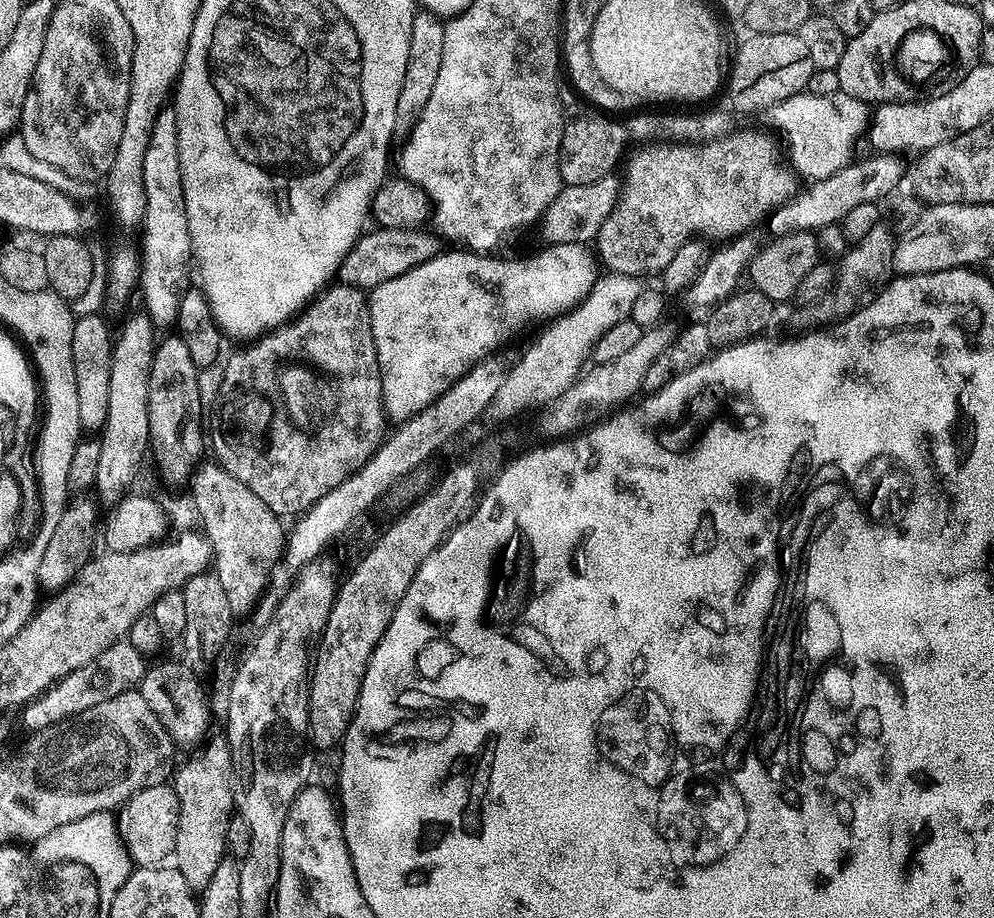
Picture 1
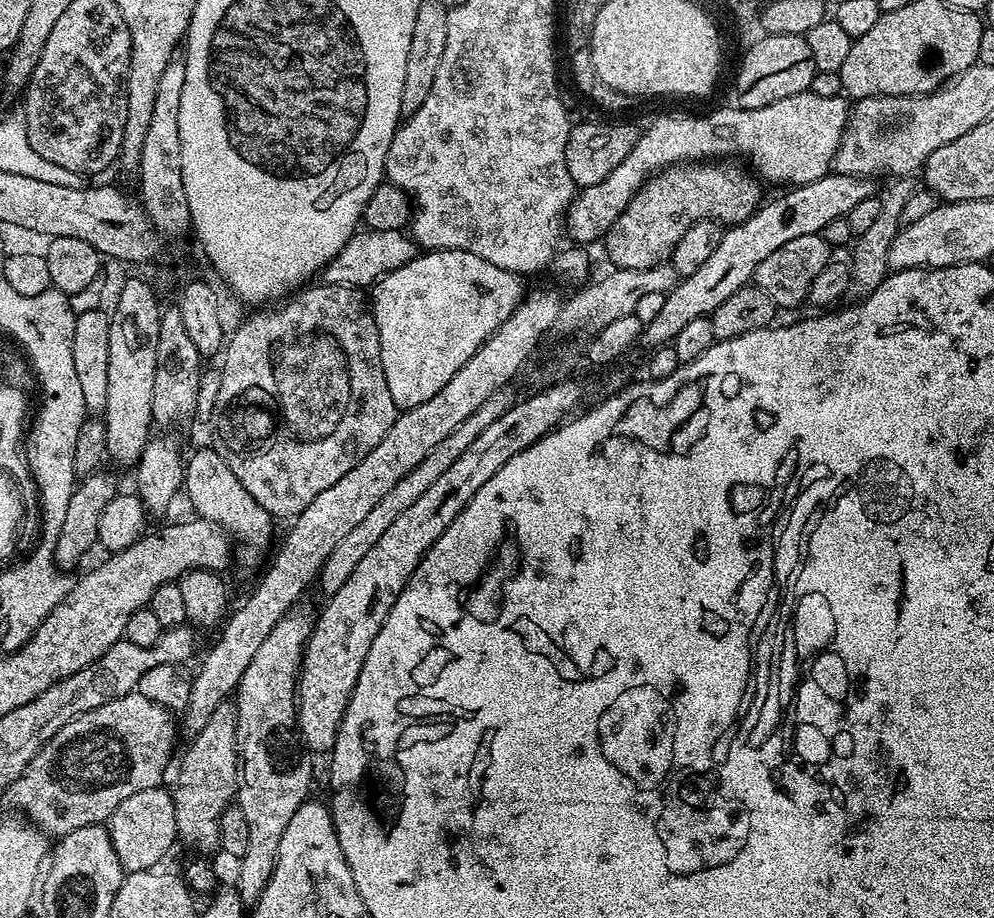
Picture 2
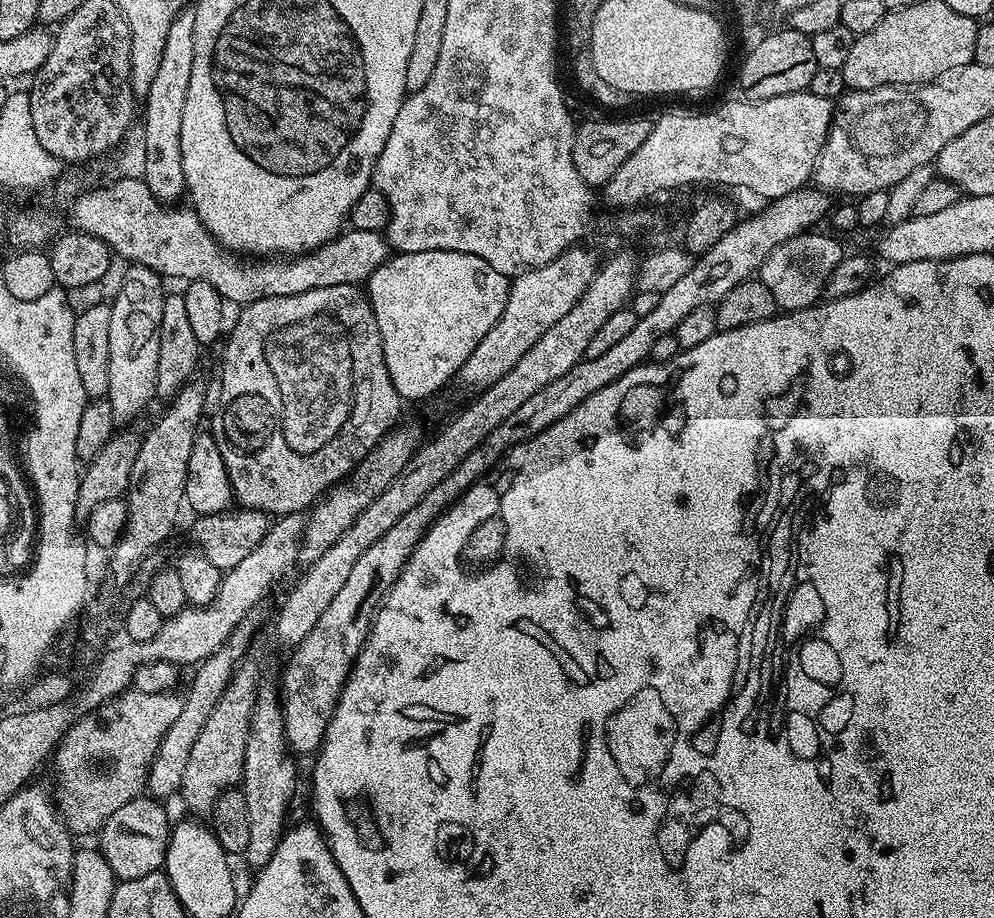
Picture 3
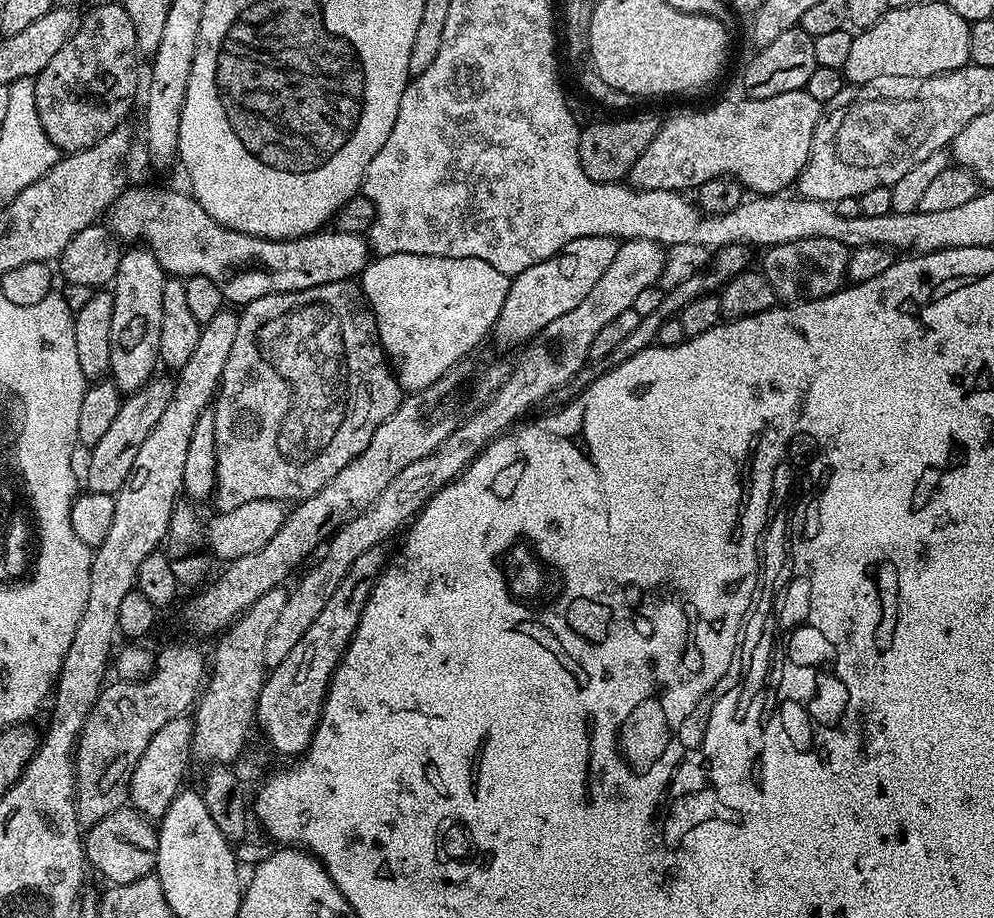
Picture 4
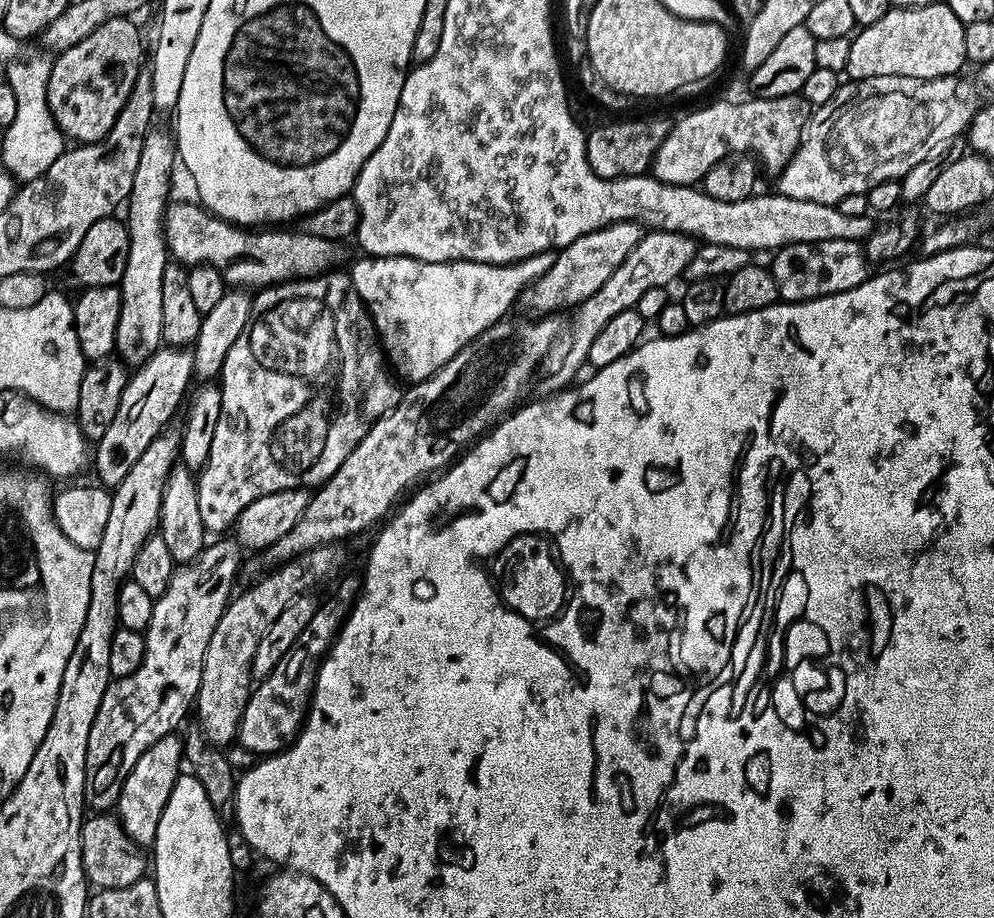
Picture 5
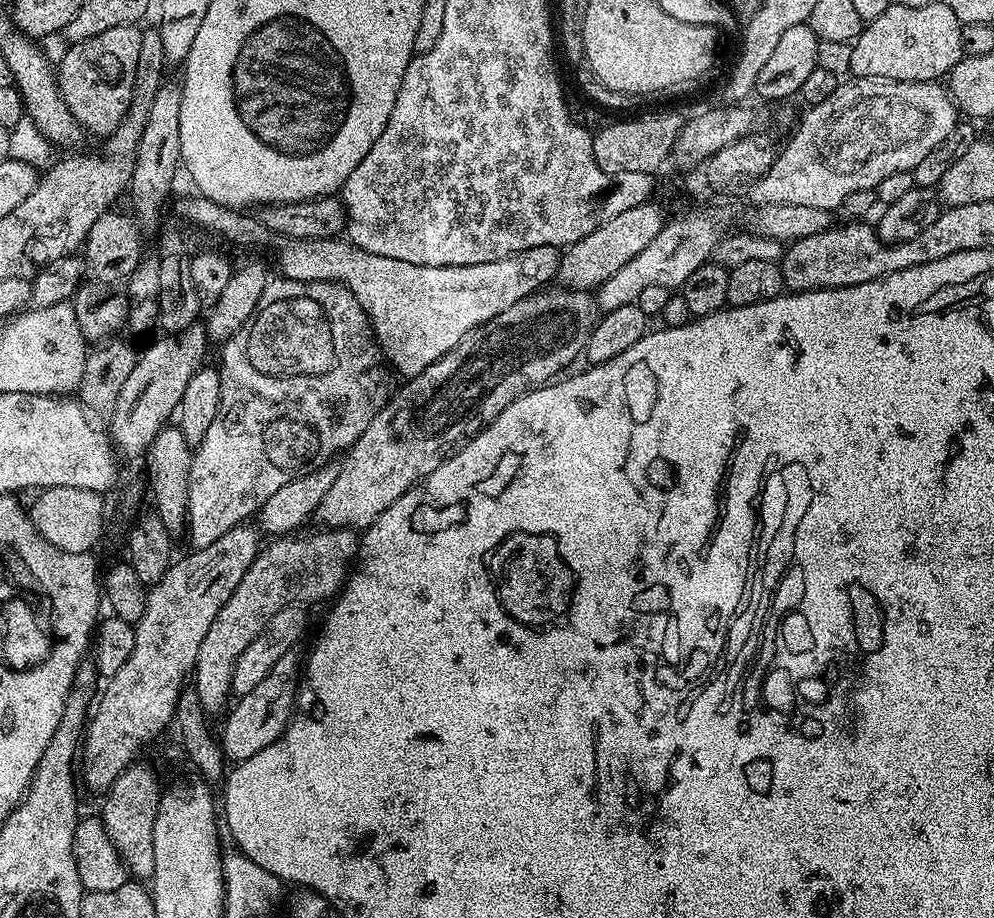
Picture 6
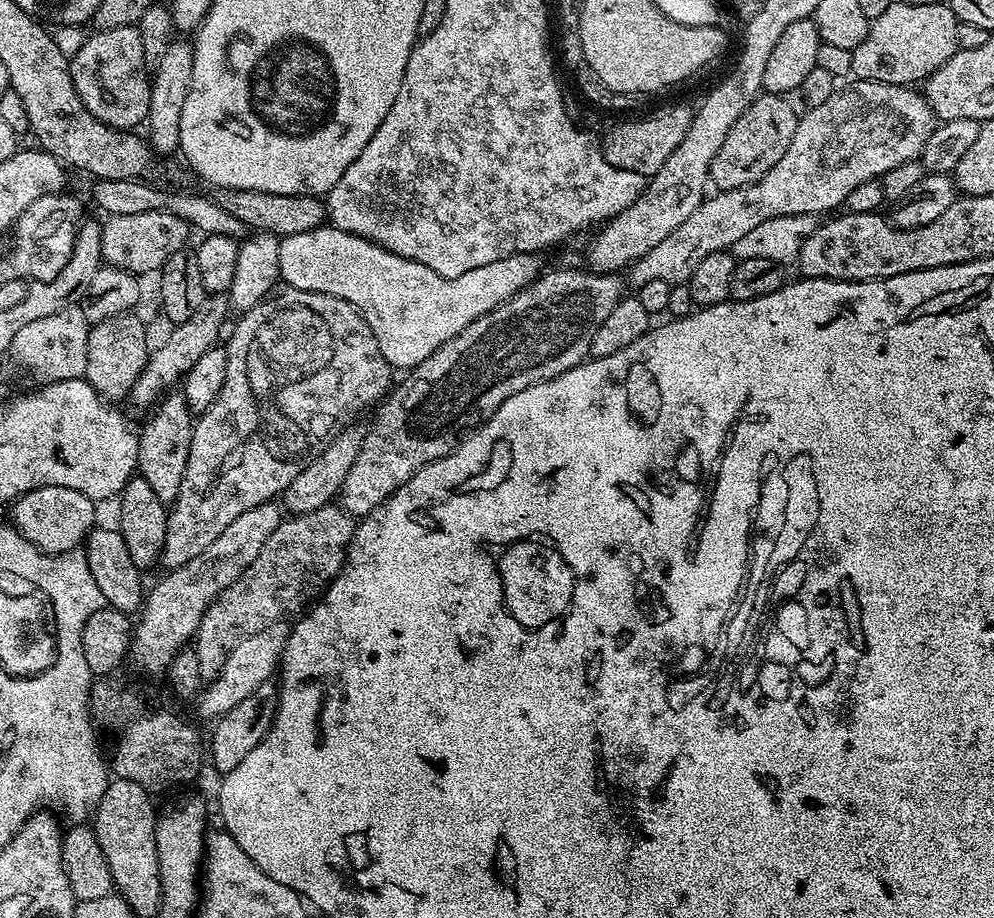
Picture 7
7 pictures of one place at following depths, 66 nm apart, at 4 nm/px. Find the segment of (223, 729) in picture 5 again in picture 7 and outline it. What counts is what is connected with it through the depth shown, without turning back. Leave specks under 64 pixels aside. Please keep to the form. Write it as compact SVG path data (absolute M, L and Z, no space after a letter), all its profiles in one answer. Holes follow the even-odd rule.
M335 503L310 510L310 514L281 519L278 530L274 530L266 546L262 546L262 554L258 554L244 573L218 594L198 626L194 647L205 681L216 679L230 650L238 646L242 638L266 630L266 626L277 623L287 612L299 613L327 589L348 557L356 526L354 517Z

